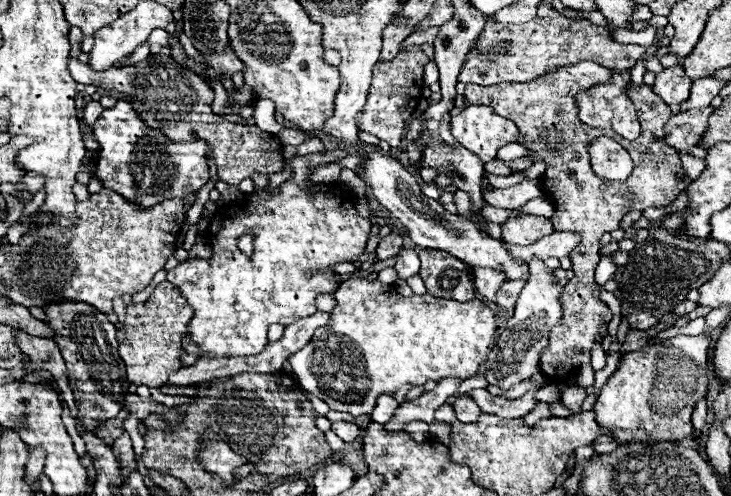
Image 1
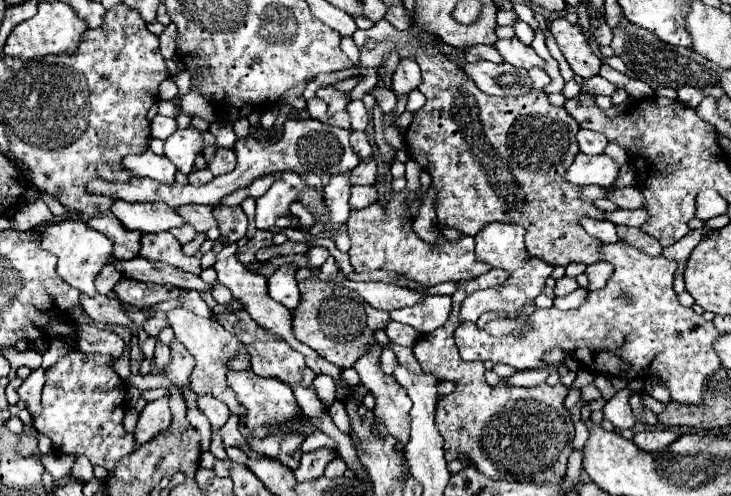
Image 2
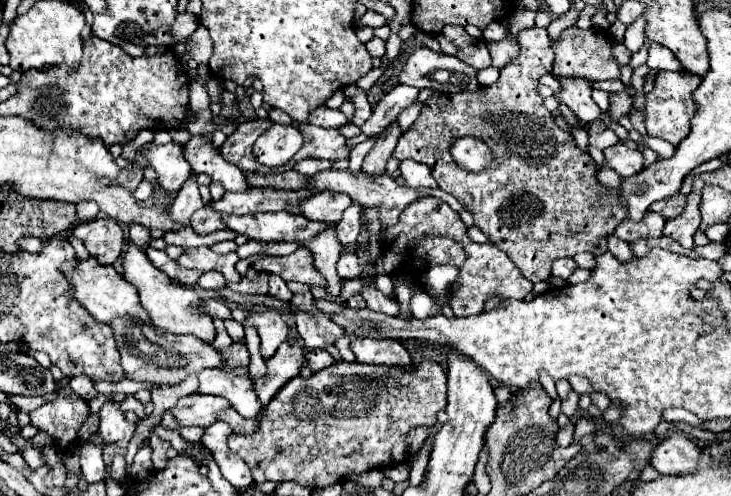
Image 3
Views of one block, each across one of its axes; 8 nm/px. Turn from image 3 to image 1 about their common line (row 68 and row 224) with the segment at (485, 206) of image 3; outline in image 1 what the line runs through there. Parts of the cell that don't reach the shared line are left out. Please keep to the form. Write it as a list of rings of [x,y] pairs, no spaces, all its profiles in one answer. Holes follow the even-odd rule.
[[[528,214],[508,218],[508,222],[502,224],[503,240],[520,246],[534,244],[536,240],[540,240],[542,236],[548,236],[552,232],[554,232],[554,228],[548,218],[528,216]]]

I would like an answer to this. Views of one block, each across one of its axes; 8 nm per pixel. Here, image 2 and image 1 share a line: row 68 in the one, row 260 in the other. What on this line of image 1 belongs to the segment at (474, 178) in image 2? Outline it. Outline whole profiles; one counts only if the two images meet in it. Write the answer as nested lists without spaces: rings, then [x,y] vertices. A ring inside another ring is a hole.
[[[420,250],[420,276],[426,290],[436,298],[468,302],[474,298],[472,274],[464,262],[442,250]]]

